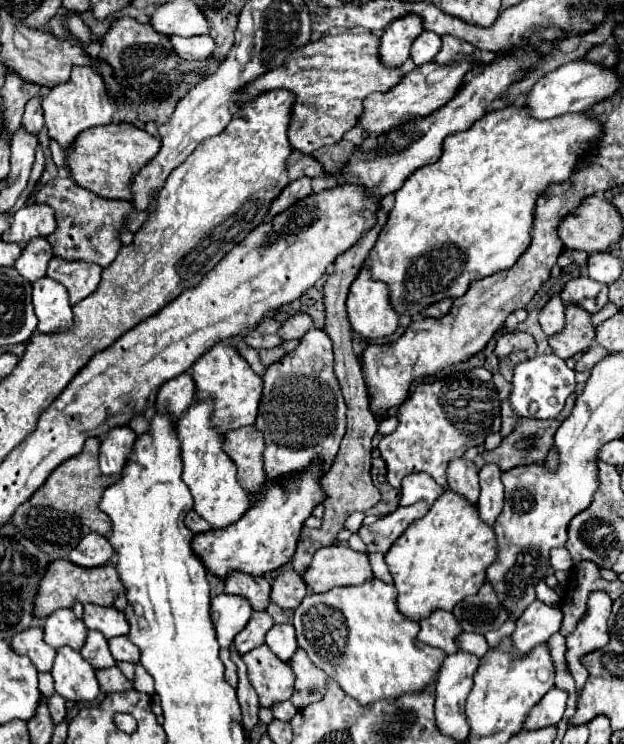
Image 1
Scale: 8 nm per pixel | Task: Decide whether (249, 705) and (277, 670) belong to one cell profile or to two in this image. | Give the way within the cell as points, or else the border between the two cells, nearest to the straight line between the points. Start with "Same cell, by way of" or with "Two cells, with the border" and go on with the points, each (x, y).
Two cells, with the border (242, 655), (248, 670), (248, 677), (256, 690), (261, 706)

